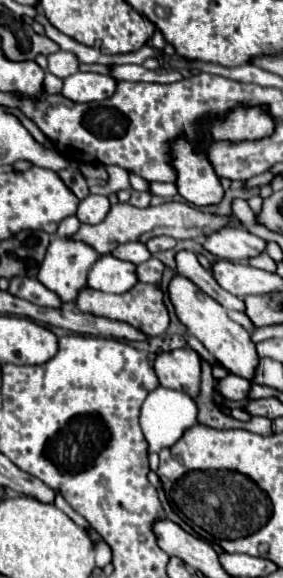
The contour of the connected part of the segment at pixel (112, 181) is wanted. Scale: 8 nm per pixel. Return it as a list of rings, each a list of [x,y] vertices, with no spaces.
[[[107,166],[107,172],[109,172],[109,182],[107,182],[107,194],[111,192],[119,192],[119,190],[131,190],[131,184],[129,184],[129,174],[119,168],[119,166]]]

